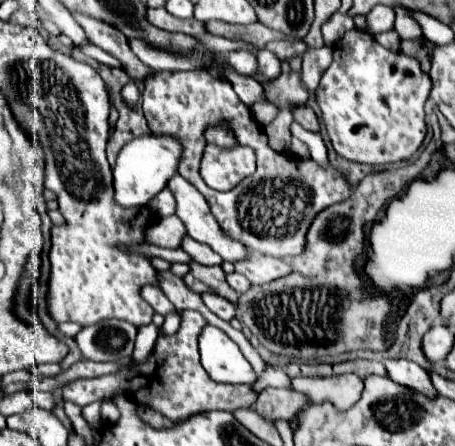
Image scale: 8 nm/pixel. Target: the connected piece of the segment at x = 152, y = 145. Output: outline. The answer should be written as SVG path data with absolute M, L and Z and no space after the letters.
M141 136L125 144L117 156L117 164L113 168L113 188L115 188L115 202L121 208L137 208L145 206L153 196L157 196L165 186L167 180L177 170L177 160L181 156L179 140L171 136Z

